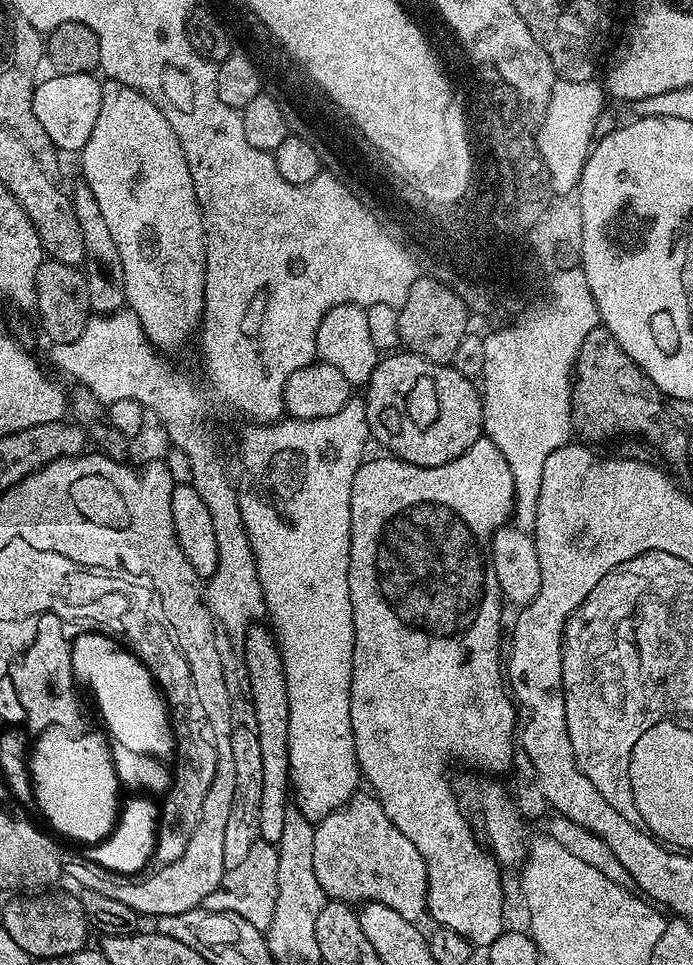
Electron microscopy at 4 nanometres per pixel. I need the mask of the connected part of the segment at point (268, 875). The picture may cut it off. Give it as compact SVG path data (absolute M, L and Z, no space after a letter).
M262 839L250 848L249 855L241 865L227 869L214 891L206 896L203 907L208 912L234 913L246 918L260 931L267 931L273 920L274 906L277 904L278 856L277 847Z

